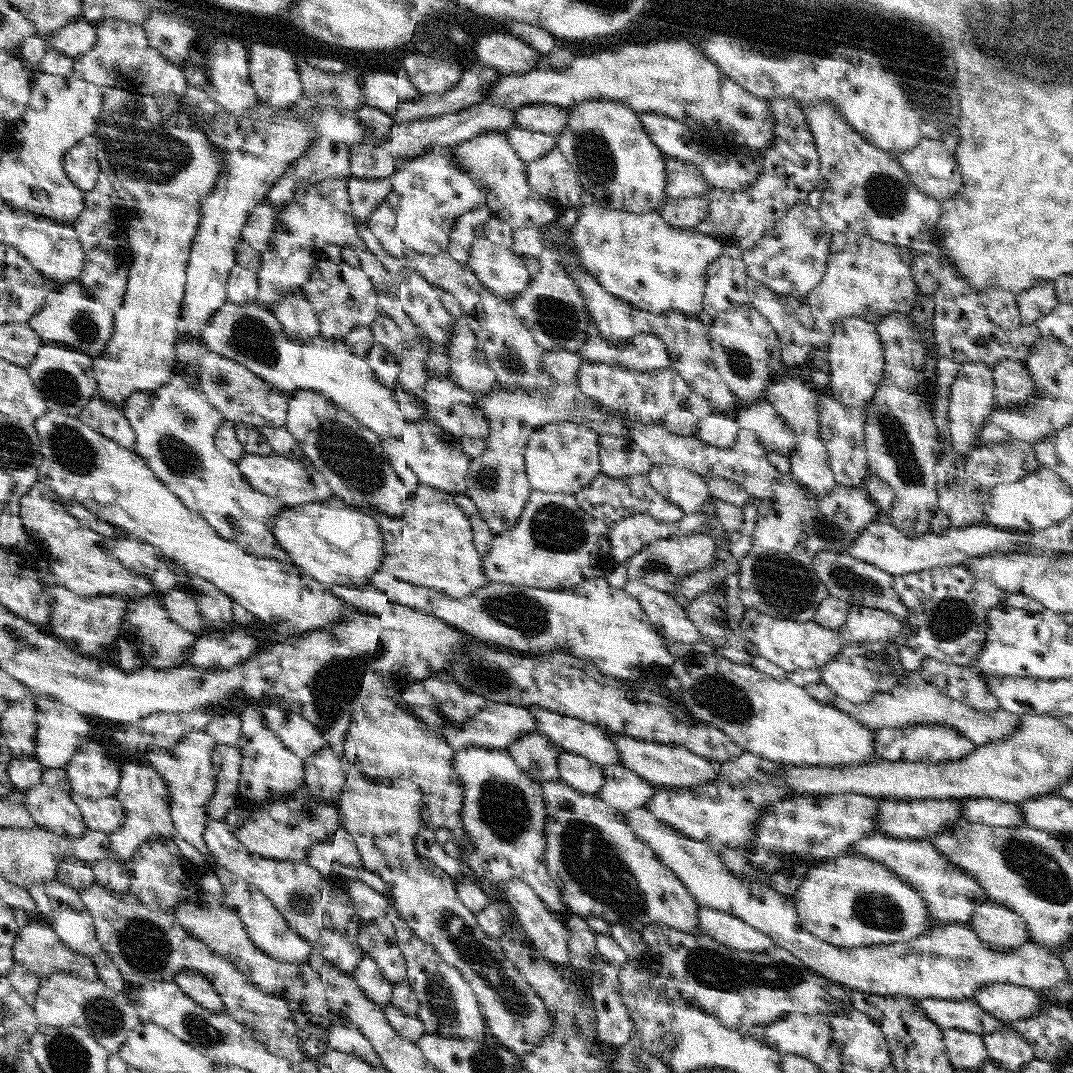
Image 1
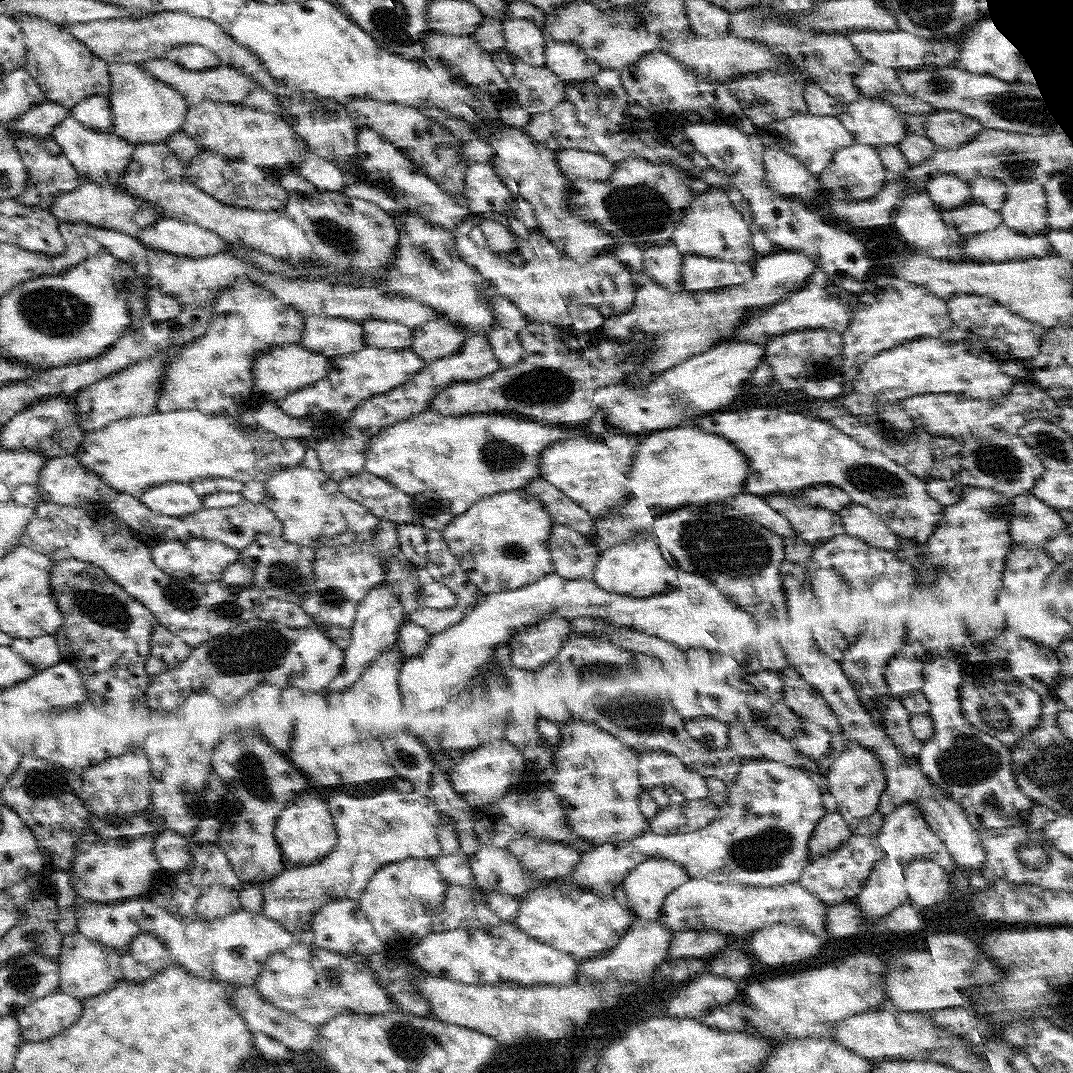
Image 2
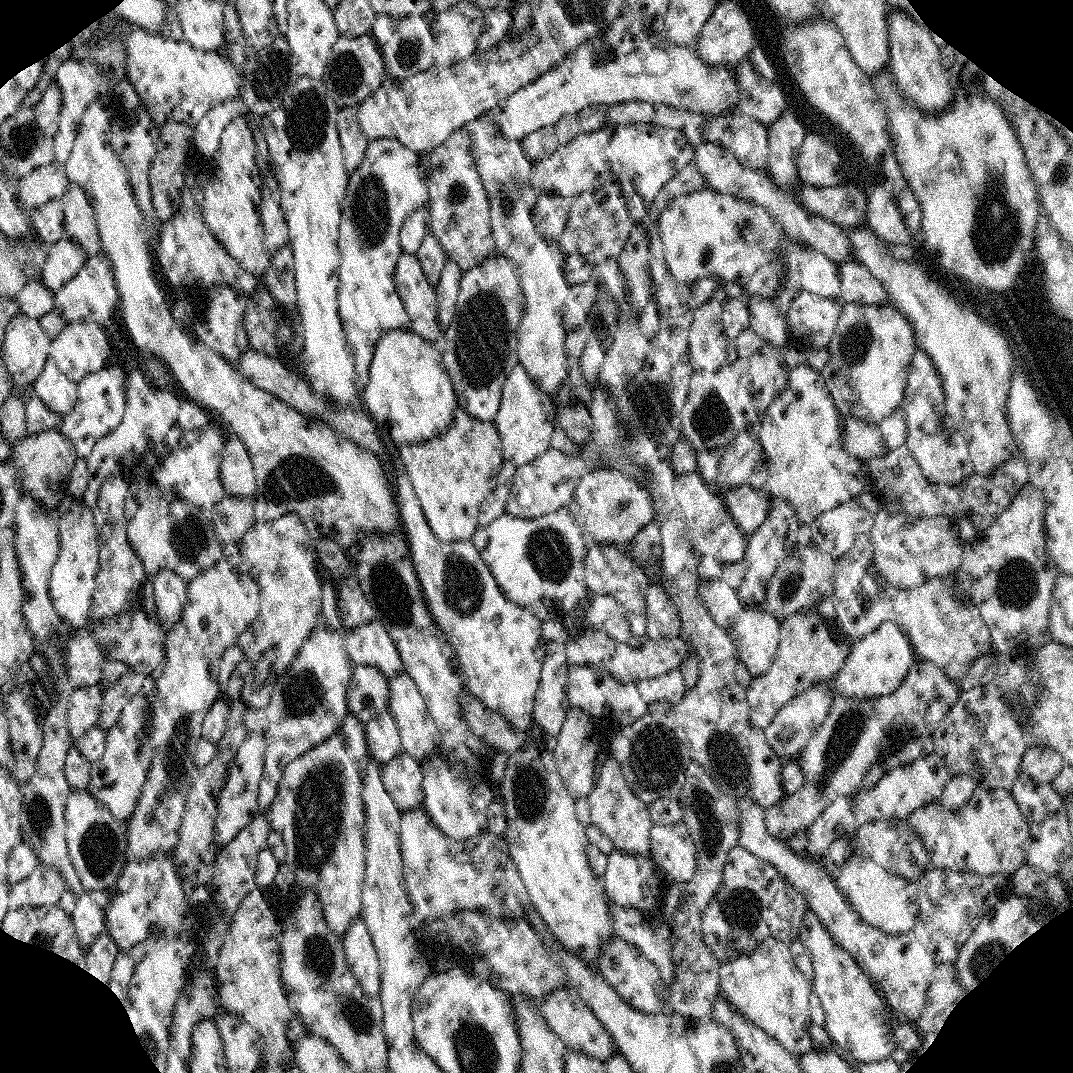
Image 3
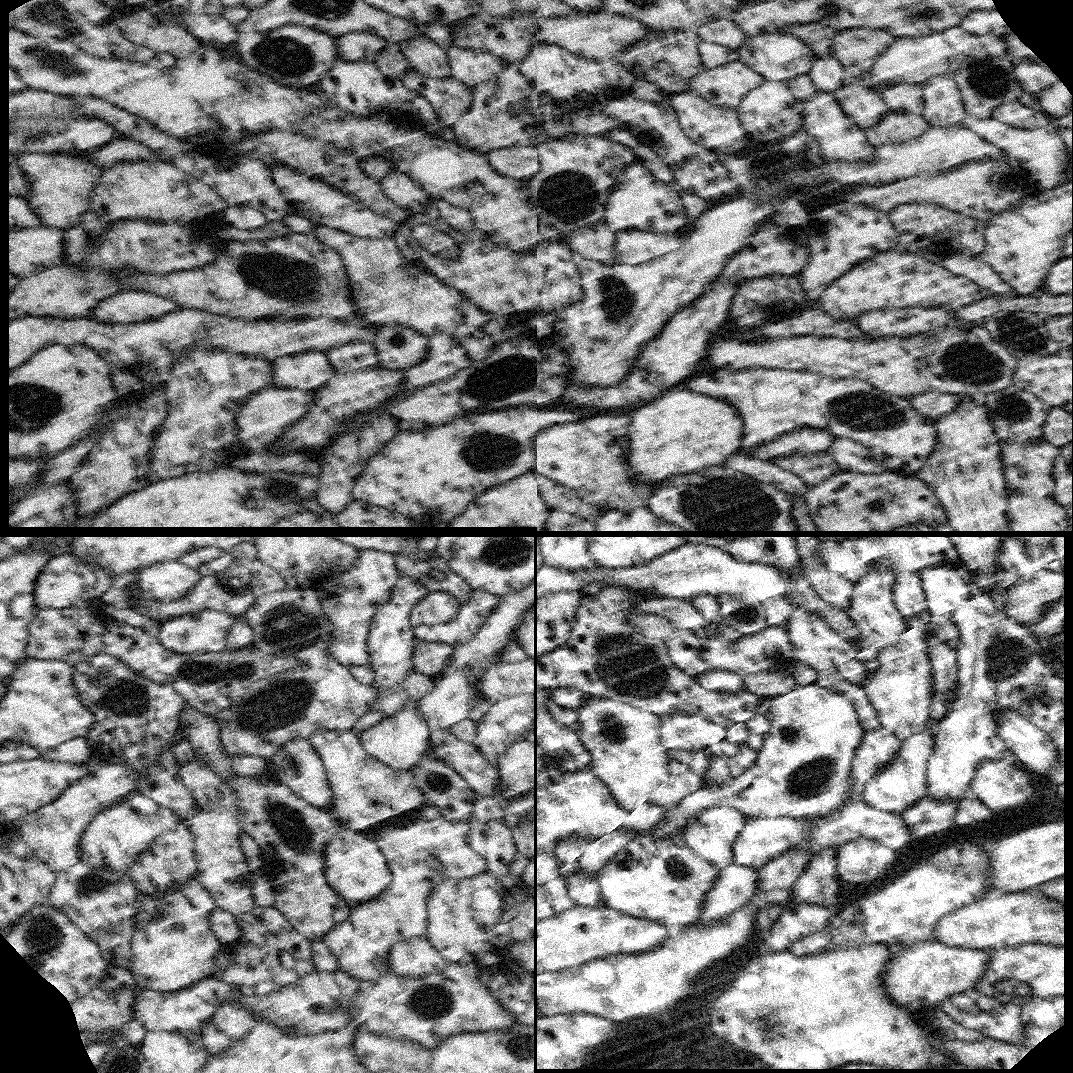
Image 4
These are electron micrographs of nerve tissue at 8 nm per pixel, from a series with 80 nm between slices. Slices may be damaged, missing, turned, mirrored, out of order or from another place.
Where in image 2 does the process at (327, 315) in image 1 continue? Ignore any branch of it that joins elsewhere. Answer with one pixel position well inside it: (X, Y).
(804, 700)

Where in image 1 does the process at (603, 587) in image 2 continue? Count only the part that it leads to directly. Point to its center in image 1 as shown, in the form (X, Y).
(438, 458)

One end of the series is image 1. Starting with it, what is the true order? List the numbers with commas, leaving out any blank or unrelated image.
1, 3, 4, 2

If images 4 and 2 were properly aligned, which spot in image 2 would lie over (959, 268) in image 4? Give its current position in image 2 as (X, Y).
(1007, 367)

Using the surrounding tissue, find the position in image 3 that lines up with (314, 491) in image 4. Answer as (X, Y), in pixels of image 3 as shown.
(527, 763)

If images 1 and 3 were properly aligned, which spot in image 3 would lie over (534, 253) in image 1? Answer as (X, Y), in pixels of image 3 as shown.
(742, 355)

